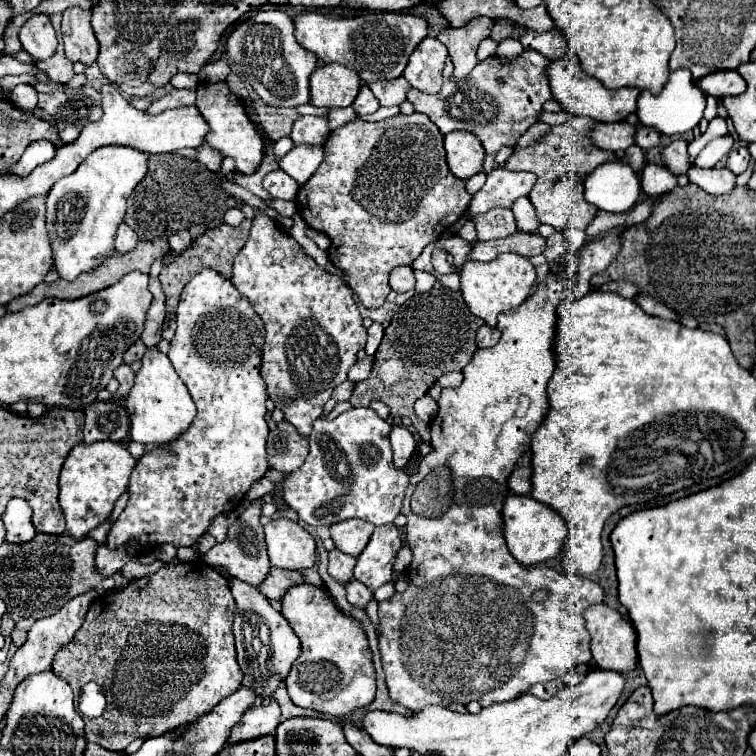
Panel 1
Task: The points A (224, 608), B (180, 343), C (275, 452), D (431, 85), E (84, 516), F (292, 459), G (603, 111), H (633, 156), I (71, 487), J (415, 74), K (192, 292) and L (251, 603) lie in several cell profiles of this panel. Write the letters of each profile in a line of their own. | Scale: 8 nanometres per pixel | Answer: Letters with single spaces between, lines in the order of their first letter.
A
B K
C F
D J
E I
G
H
L

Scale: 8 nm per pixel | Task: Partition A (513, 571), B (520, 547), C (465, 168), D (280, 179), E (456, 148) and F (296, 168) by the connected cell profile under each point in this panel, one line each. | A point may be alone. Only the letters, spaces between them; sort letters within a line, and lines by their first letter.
A
B
C E
D
F

